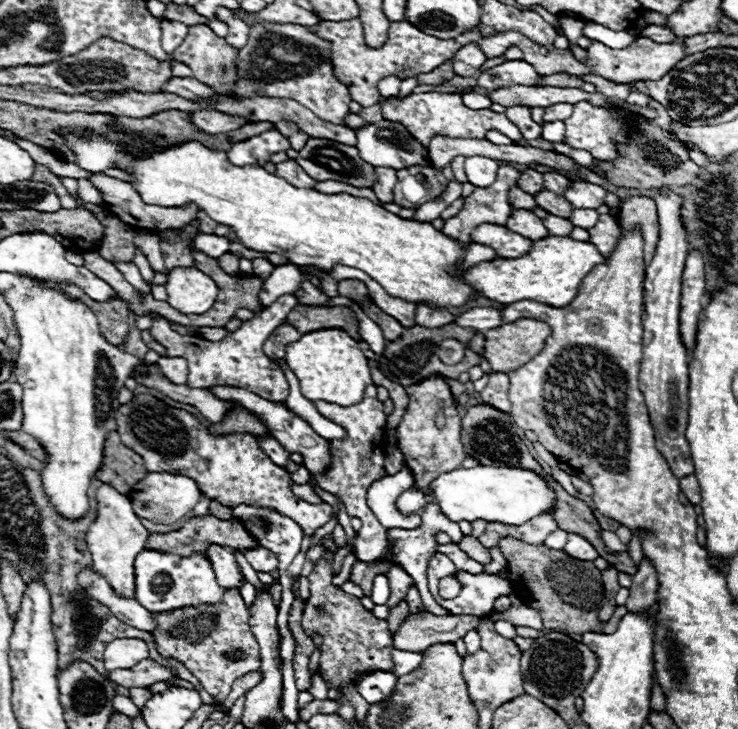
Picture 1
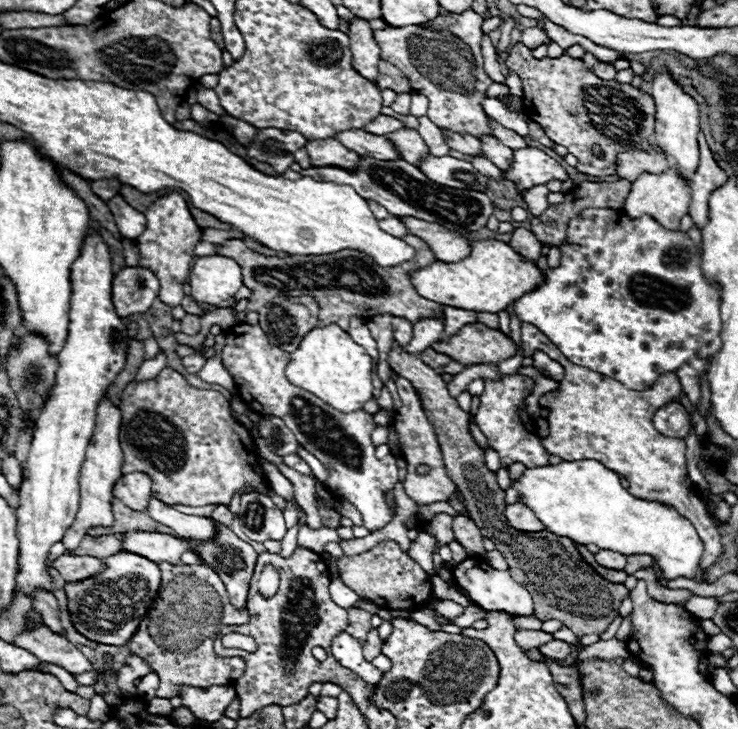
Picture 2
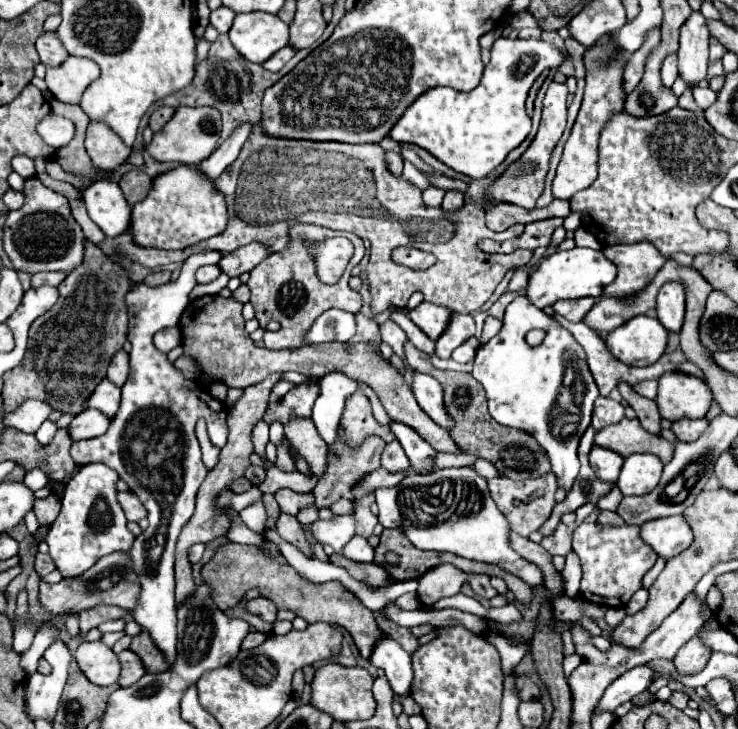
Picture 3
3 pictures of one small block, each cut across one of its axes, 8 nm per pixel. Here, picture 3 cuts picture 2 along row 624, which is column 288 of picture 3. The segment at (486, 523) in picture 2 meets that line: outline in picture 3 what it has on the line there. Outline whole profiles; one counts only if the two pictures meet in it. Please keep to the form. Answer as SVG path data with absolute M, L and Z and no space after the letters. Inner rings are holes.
M228 544L220 550L216 550L212 562L208 562L202 568L204 582L212 588L212 596L220 610L234 608L240 598L250 590L258 588L260 594L268 600L272 600L278 608L294 610L298 616L302 616L306 622L328 622L342 626L350 632L354 638L354 644L358 646L364 660L370 658L376 642L384 638L384 632L378 628L376 620L372 618L372 612L354 598L352 592L348 592L340 582L326 582L326 584L310 584L304 578L296 574L296 570L288 564L276 564L272 562L264 552L260 552L254 546L242 546L242 544Z

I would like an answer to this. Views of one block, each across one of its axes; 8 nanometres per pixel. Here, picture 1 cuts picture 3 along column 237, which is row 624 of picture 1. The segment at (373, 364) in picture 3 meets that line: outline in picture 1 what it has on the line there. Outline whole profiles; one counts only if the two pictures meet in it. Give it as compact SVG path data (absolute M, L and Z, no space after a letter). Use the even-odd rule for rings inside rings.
M326 550L326 554L316 562L314 572L308 576L310 582L310 598L304 604L302 614L302 628L306 636L318 634L322 638L320 644L320 674L328 688L336 688L340 694L344 692L344 686L356 684L358 676L366 672L392 672L392 636L388 630L386 620L376 620L370 612L364 610L360 604L360 598L350 596L340 590L340 586L332 584L336 550Z

